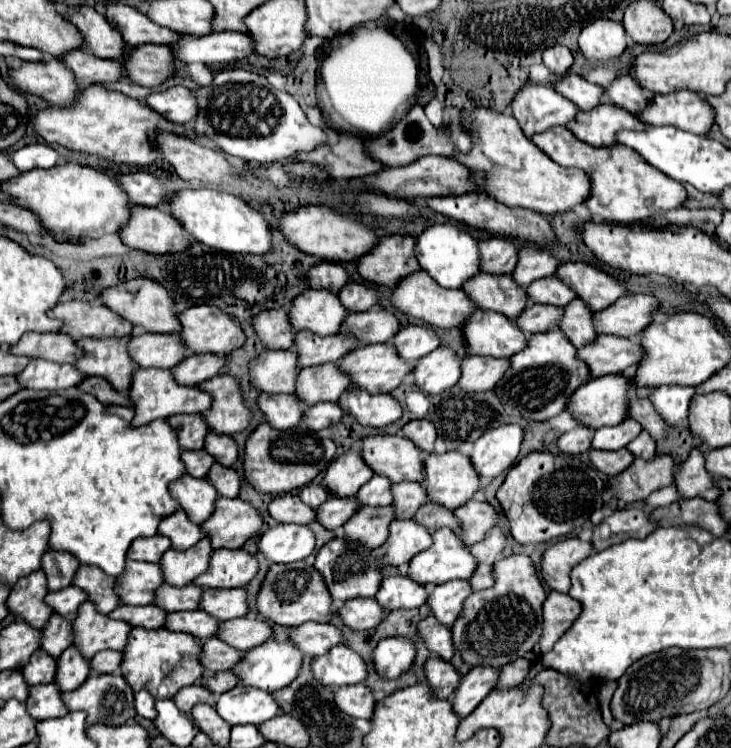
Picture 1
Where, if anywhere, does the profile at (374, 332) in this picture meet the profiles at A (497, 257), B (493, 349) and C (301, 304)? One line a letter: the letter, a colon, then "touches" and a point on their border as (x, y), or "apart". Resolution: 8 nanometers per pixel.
A: apart
B: apart
C: touches (342, 322)

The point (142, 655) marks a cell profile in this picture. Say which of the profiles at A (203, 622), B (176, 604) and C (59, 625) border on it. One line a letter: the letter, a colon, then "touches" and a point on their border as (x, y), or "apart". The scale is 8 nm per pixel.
A: touches (180, 631)
B: apart
C: apart

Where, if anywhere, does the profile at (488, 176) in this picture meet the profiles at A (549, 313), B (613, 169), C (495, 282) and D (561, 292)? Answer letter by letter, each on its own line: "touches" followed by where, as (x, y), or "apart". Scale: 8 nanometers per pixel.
A: apart
B: touches (565, 166)
C: apart
D: apart

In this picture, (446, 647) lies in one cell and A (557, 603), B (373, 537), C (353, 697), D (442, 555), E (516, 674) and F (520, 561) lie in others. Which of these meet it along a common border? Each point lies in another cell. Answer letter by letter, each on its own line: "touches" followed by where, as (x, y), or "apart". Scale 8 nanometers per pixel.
A: apart
B: apart
C: apart
D: apart
E: apart
F: touches (452, 641)

